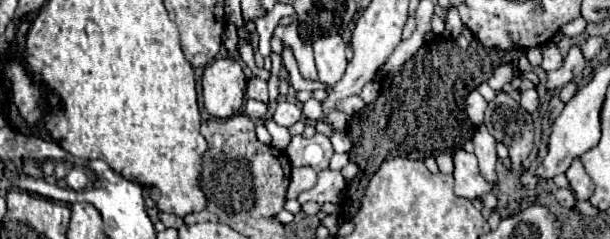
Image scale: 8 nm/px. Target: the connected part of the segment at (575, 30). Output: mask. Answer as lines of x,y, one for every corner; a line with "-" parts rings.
577,17
577,19
569,21
567,25
563,25
563,27
561,27
561,33
575,37
575,35
579,35
579,33
583,33
583,31
585,31
585,25
587,25
587,21
585,21
583,17

